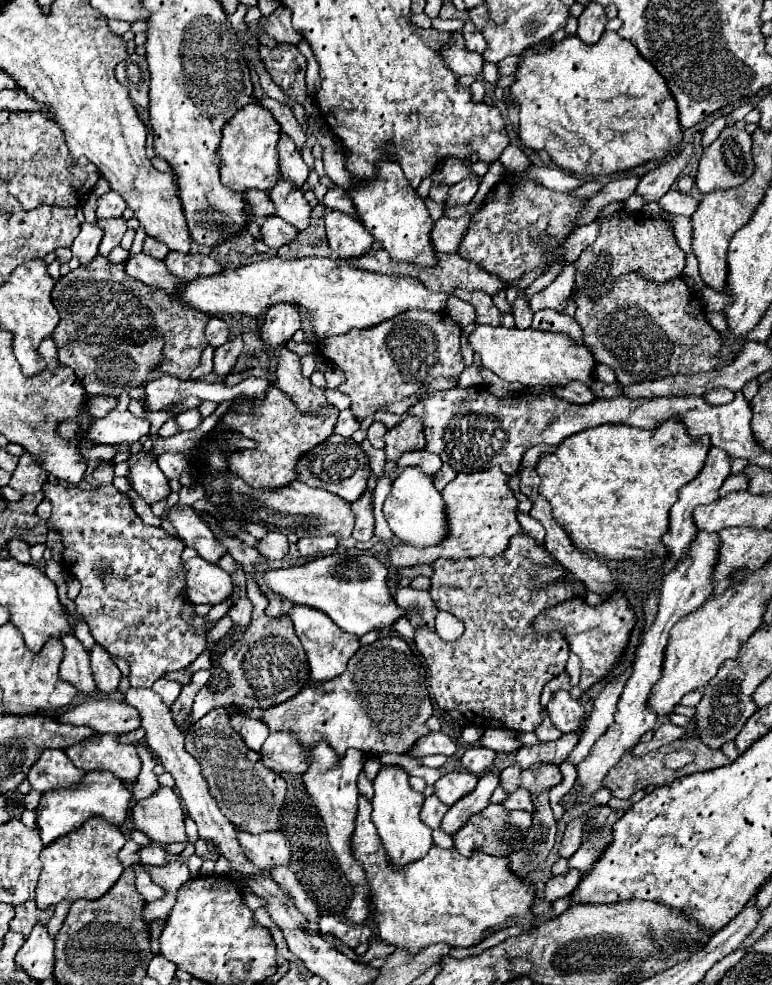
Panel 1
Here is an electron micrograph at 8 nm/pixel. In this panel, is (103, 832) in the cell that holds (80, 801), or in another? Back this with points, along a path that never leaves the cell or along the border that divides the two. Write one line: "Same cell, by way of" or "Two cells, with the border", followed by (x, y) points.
Two cells, with the border (45, 845), (52, 845), (52, 842), (55, 842), (62, 836), (67, 836), (70, 832), (79, 830), (93, 817), (103, 818), (110, 824), (123, 829)

